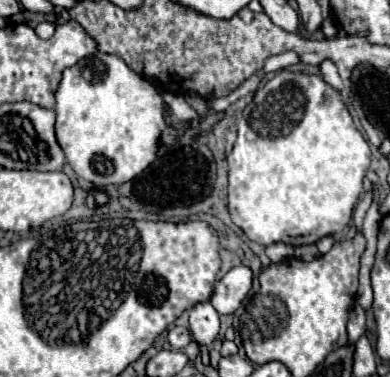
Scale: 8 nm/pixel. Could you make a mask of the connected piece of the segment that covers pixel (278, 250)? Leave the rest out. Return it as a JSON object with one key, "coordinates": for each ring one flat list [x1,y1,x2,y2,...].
{"coordinates":[[282,242,270,244,270,246,266,248,266,256,268,256,274,264,278,264,278,262,284,262,286,258,292,258,292,256,294,256,294,248,288,246,288,244,282,244]]}

